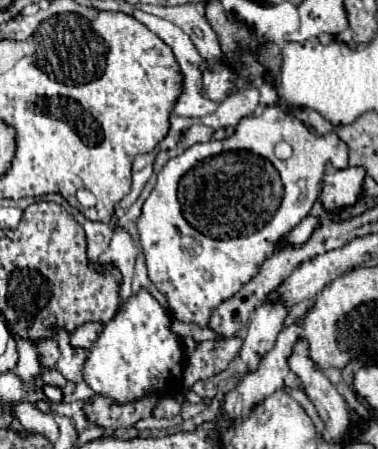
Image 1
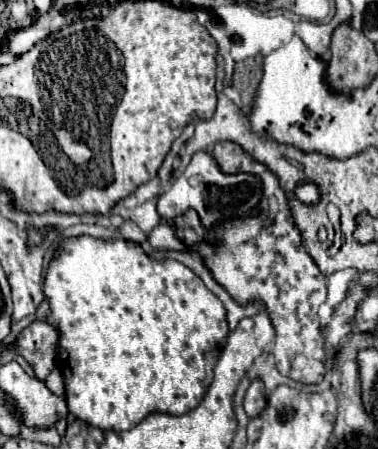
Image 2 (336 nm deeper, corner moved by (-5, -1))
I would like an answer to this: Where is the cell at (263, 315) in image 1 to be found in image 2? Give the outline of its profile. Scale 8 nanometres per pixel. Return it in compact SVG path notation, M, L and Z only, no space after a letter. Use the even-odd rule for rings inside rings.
M253 380L247 394L245 394L245 412L249 418L255 418L263 412L263 408L267 406L267 394L265 394L265 386L261 380Z

